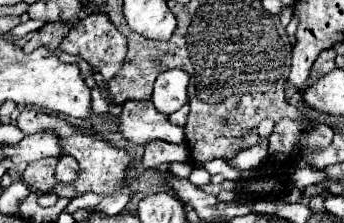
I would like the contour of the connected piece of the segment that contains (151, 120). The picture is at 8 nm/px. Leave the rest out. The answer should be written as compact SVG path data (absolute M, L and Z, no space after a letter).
M127 100L117 122L121 126L123 138L139 146L151 140L165 140L175 144L185 140L183 128L169 124L167 116L161 116L161 112L157 112L151 102Z

